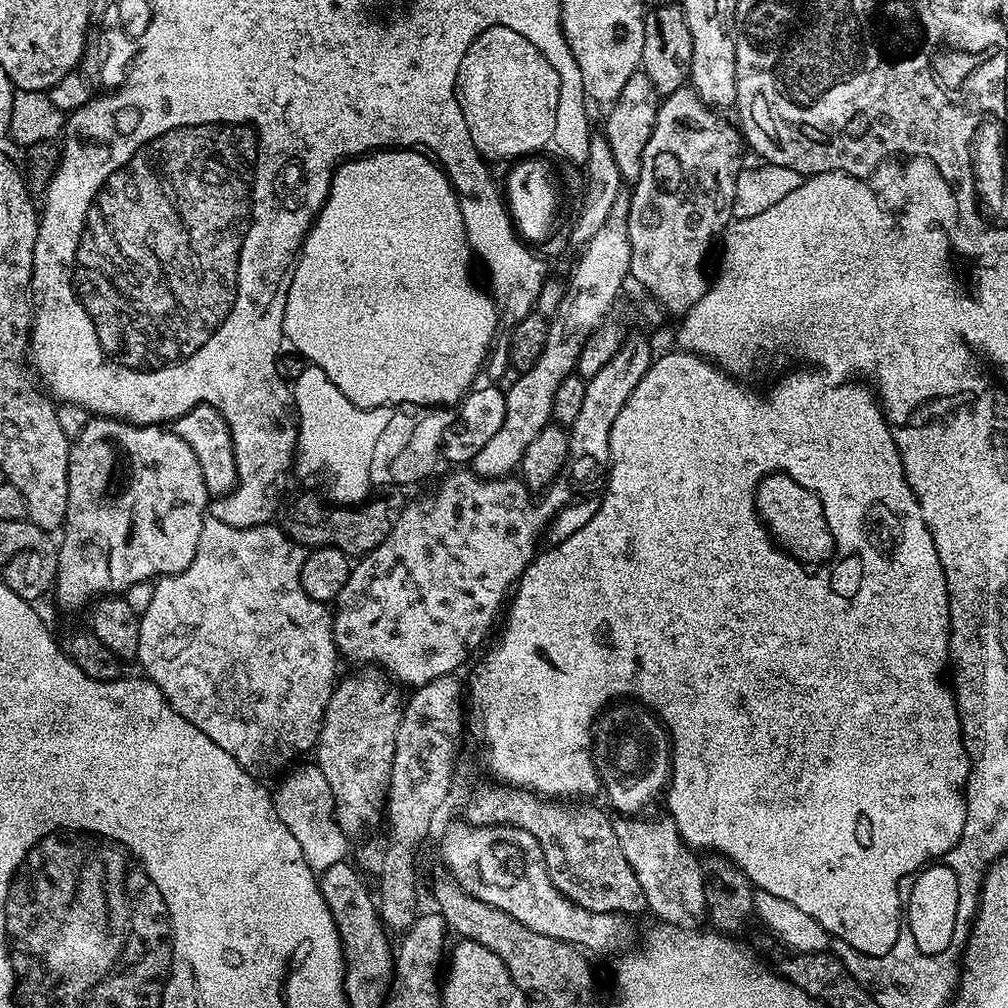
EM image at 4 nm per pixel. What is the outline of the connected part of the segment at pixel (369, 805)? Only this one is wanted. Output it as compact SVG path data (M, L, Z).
M368 666L361 676L348 676L335 685L328 708L324 712L318 743L314 748L314 760L323 770L334 796L334 815L340 829L349 836L360 834L376 823L386 808L388 779L394 766L394 742L398 738L402 711L401 689L381 669Z

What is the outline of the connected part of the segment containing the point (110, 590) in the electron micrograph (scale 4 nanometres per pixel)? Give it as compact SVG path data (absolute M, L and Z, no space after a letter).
M96 416L89 419L86 430L78 434L71 441L68 450L68 509L64 519L62 535L58 540L58 570L56 571L56 604L60 608L65 608L68 612L76 612L79 608L87 609L97 598L105 594L123 594L135 583L151 581L153 578L161 576L173 576L190 562L194 562L194 554L198 550L198 542L202 538L202 526L204 517L210 508L210 495L206 488L205 479L202 476L202 469L199 466L198 458L194 452L173 431L171 427L159 424L130 424L127 420L117 420L110 416Z

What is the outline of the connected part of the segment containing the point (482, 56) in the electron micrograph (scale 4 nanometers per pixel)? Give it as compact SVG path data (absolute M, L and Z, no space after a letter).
M484 30L470 44L463 55L462 62L459 63L458 78L455 84L455 94L460 104L460 112L463 114L463 120L466 122L467 129L470 130L471 141L480 152L485 161L493 162L492 160L514 160L524 158L539 152L544 146L548 145L553 138L556 128L560 126L560 121L557 118L558 106L560 102L561 80L558 78L556 70L553 70L551 65L540 55L539 51L528 40L523 40L521 35L516 36L510 30Z

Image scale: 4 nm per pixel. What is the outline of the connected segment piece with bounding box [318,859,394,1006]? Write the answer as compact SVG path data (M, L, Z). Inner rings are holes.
M347 859L335 862L319 873L320 893L330 910L330 918L336 924L340 945L344 951L344 995L349 1005L360 1000L360 983L364 979L376 980L379 976L391 977L394 972L394 948L388 945L389 933L380 918L377 901L364 885L365 877L355 863Z

